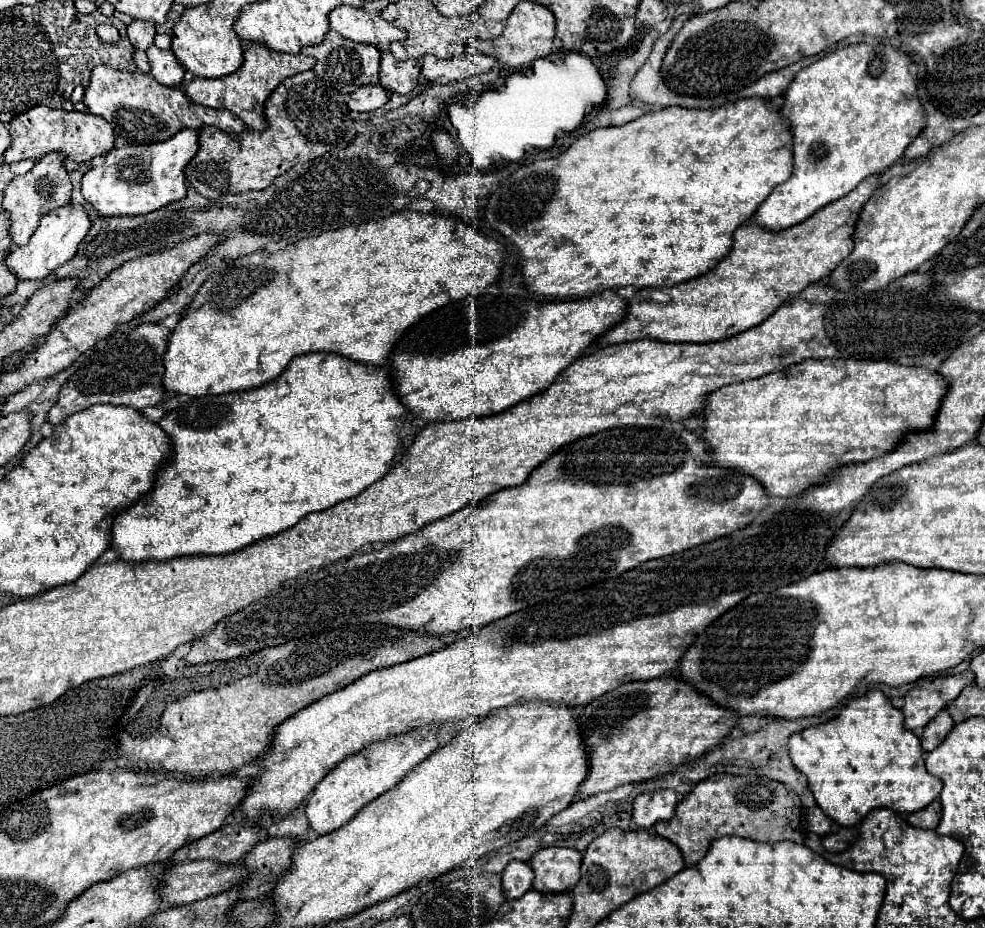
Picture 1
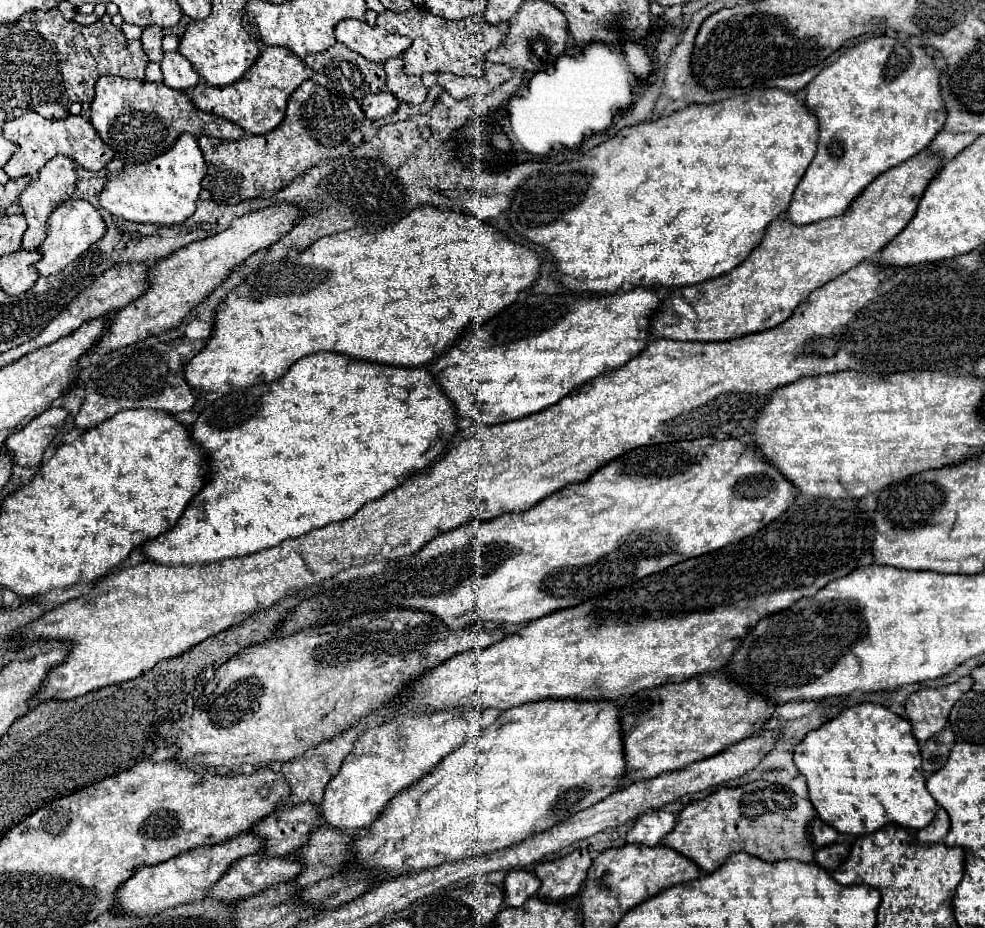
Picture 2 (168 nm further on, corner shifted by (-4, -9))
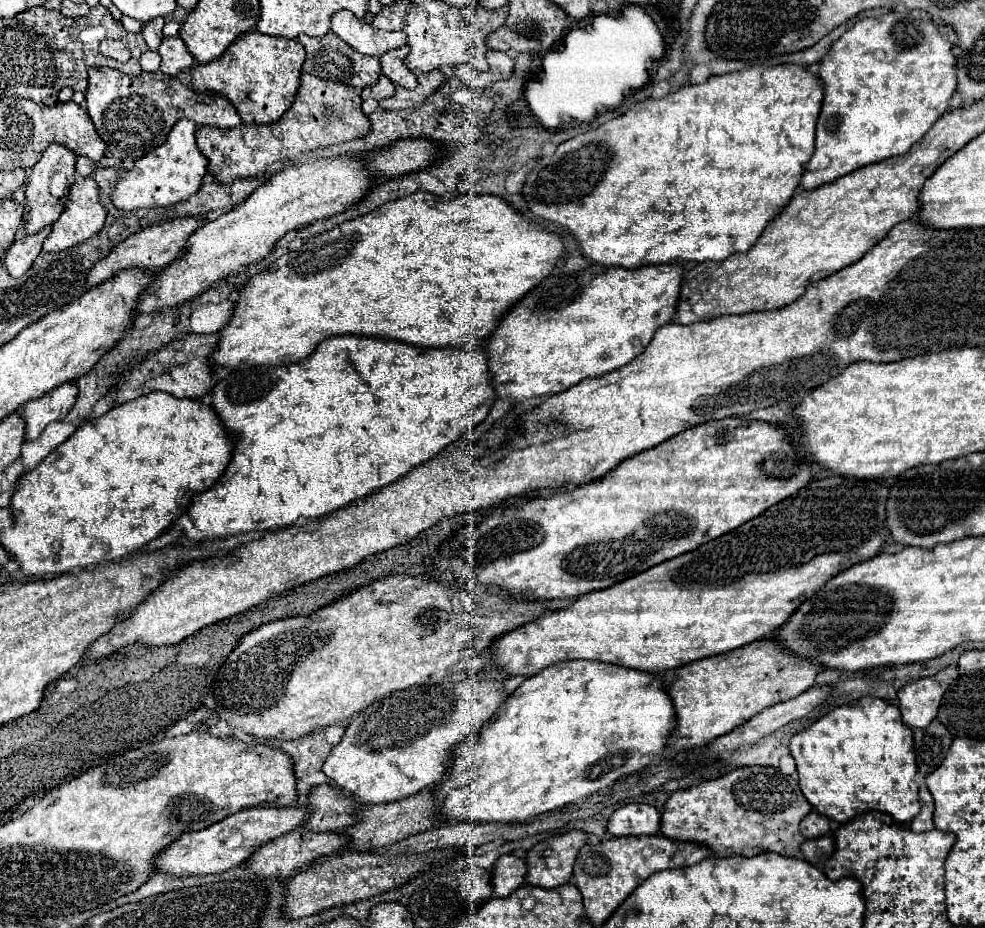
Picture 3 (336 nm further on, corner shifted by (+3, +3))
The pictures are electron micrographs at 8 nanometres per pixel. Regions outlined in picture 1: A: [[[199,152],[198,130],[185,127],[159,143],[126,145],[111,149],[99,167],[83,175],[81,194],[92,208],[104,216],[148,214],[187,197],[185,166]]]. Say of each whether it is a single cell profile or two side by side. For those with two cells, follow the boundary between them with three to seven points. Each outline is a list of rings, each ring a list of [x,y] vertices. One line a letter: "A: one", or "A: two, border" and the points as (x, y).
A: one

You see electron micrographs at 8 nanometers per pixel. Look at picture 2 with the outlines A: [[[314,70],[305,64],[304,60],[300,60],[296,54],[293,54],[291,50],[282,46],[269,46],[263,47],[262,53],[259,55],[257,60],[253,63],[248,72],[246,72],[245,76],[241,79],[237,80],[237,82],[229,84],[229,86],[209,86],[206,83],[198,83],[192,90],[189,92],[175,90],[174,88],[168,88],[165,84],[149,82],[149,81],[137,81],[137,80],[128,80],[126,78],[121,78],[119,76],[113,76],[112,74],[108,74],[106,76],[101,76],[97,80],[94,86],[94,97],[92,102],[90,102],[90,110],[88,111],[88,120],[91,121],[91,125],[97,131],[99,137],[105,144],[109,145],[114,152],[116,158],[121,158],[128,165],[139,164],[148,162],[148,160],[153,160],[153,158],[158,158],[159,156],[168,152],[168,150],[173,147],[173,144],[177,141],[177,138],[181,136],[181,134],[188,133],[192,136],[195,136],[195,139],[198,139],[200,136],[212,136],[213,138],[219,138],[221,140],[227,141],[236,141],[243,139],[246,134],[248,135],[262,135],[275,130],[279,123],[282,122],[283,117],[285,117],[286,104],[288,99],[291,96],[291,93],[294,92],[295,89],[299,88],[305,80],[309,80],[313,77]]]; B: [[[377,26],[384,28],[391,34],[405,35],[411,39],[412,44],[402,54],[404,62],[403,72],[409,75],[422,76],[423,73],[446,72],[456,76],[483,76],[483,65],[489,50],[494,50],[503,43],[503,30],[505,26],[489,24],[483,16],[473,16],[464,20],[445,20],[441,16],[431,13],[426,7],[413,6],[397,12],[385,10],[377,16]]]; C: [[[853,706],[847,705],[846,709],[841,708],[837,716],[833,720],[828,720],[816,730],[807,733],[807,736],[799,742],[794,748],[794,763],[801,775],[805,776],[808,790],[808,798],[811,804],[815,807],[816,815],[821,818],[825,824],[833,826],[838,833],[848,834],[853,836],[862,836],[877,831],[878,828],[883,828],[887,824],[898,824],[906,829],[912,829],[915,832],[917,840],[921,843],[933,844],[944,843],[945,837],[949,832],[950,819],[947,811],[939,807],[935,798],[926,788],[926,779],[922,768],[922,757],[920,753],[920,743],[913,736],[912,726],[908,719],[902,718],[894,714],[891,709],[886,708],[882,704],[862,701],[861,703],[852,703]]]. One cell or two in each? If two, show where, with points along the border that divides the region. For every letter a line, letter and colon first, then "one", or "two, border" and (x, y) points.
A: two, border (190, 93), (191, 101), (199, 109), (230, 119), (247, 133)
B: one
C: two, border (939, 807), (932, 819), (915, 832)

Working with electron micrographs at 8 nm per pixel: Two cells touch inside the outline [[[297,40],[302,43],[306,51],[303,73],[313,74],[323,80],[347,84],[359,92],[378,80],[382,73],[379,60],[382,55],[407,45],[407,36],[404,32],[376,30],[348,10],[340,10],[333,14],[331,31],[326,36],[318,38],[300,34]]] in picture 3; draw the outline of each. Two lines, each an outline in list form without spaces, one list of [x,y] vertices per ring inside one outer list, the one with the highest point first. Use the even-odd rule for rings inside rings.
[[[348,10],[333,14],[331,31],[356,52],[379,59],[386,52],[407,45],[404,32],[376,30]]]
[[[329,31],[326,36],[321,36],[321,38],[300,34],[297,40],[302,43],[306,51],[303,73],[313,74],[313,76],[323,78],[323,80],[347,84],[359,92],[366,88],[366,86],[375,84],[380,73],[382,73],[379,58],[356,52],[354,48],[340,40],[332,31]]]

